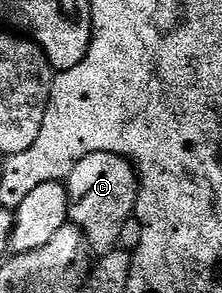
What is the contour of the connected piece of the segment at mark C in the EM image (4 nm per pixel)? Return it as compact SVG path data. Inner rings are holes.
M90 151L79 156L66 180L68 189L68 218L71 226L82 229L97 256L117 250L122 225L136 214L136 199L140 181L135 167L128 159L114 153Z

